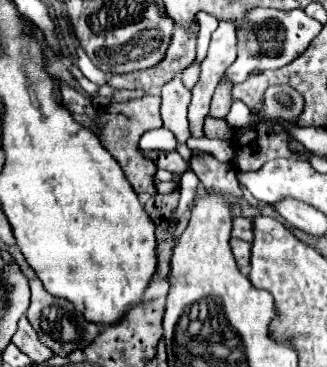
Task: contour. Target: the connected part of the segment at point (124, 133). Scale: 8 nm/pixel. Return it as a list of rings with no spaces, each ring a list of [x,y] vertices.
[[[146,94],[140,100],[130,100],[130,102],[120,102],[120,104],[114,102],[114,104],[106,106],[106,108],[100,108],[98,120],[100,120],[100,130],[102,130],[102,144],[118,160],[118,164],[120,164],[126,178],[130,180],[132,188],[136,192],[154,194],[156,192],[154,174],[157,168],[139,152],[138,140],[146,130],[162,126],[162,120],[160,120],[160,96],[158,94]]]

